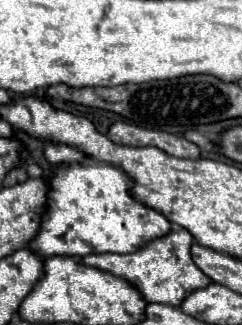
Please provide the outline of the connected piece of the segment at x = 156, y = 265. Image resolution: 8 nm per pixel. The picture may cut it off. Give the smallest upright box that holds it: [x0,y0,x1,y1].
[78,230,210,306]

